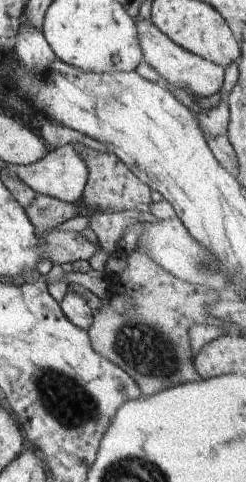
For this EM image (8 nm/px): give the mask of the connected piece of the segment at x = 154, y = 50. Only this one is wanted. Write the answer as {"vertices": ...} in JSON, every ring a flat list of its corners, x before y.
{"vertices":[[137,16,135,22,138,39,140,39,140,47,142,47,142,53,144,53,144,61,152,69,156,69,156,73,160,75,163,81,170,83,170,85,176,85,176,87,188,89,198,98,214,95,214,93,220,91,224,83,225,67,210,63,210,61,206,61,206,59,202,59,202,57,198,57,198,55,190,53,181,45,174,43,150,19,140,19]]}

